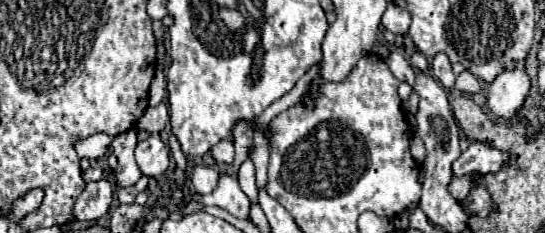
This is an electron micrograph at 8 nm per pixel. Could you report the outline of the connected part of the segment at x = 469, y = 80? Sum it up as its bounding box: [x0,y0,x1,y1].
[455,70,481,96]

